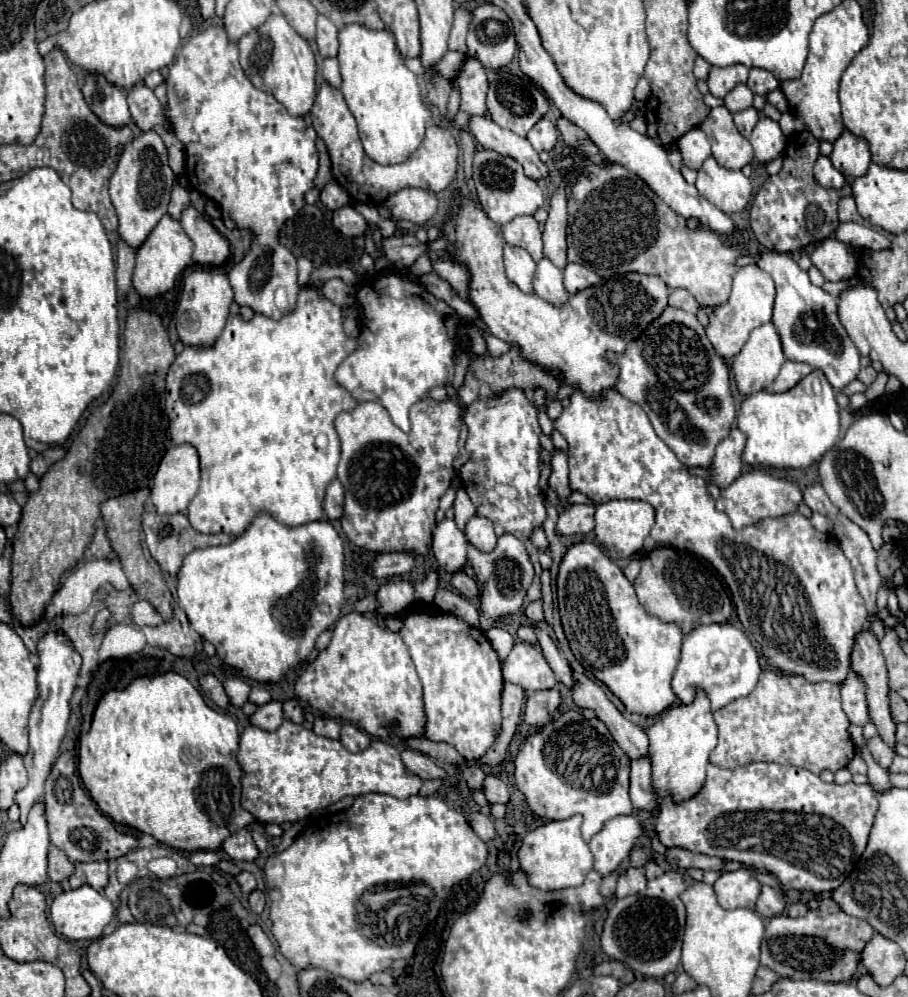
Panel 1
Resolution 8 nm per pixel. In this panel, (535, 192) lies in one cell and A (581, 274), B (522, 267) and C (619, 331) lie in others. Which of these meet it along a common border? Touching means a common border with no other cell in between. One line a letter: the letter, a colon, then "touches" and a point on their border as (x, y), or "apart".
A: apart
B: apart
C: touches (488, 217)

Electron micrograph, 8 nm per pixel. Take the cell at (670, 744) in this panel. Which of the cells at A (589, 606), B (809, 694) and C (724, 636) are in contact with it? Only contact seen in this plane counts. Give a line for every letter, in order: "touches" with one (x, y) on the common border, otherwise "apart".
A: touches (665, 709)
B: touches (716, 736)
C: touches (695, 694)

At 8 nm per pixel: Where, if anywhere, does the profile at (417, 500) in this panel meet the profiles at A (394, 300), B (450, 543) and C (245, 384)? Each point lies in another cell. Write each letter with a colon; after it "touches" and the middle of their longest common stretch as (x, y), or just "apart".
A: touches (390, 415)
B: touches (431, 538)
C: touches (339, 438)

